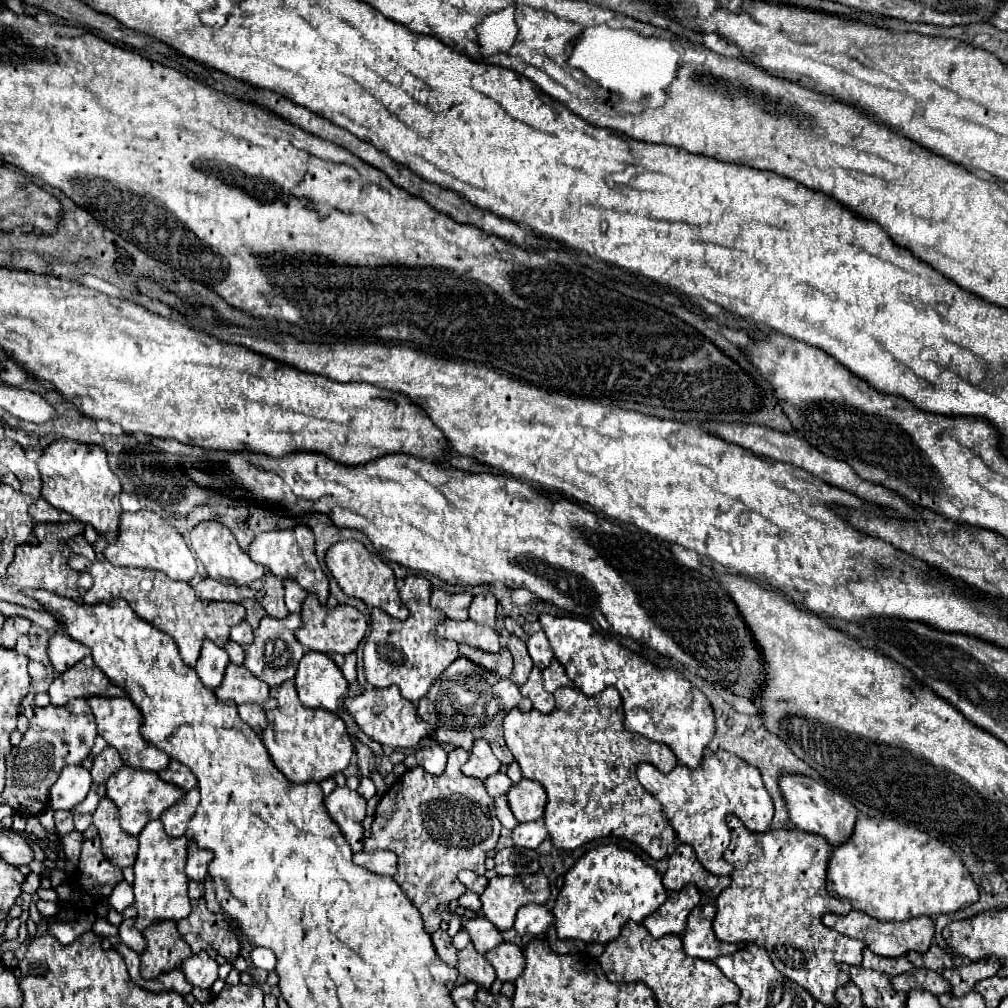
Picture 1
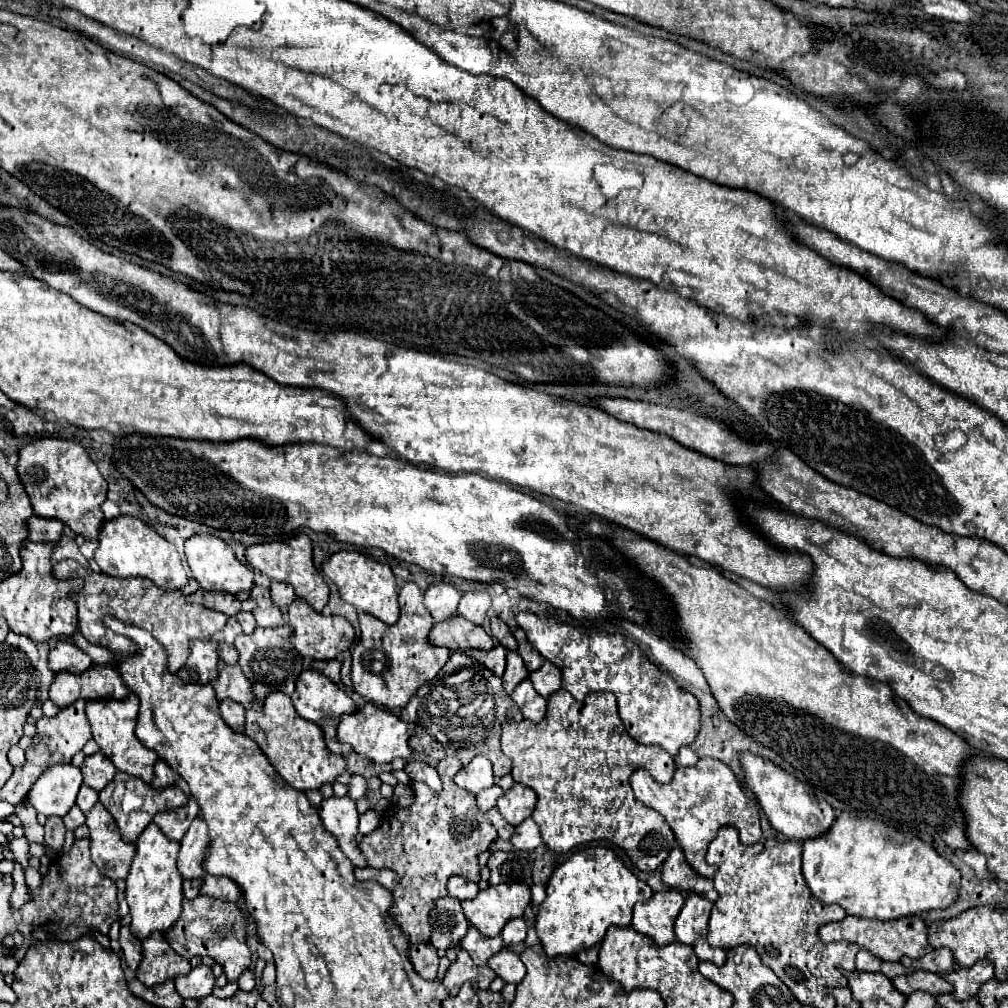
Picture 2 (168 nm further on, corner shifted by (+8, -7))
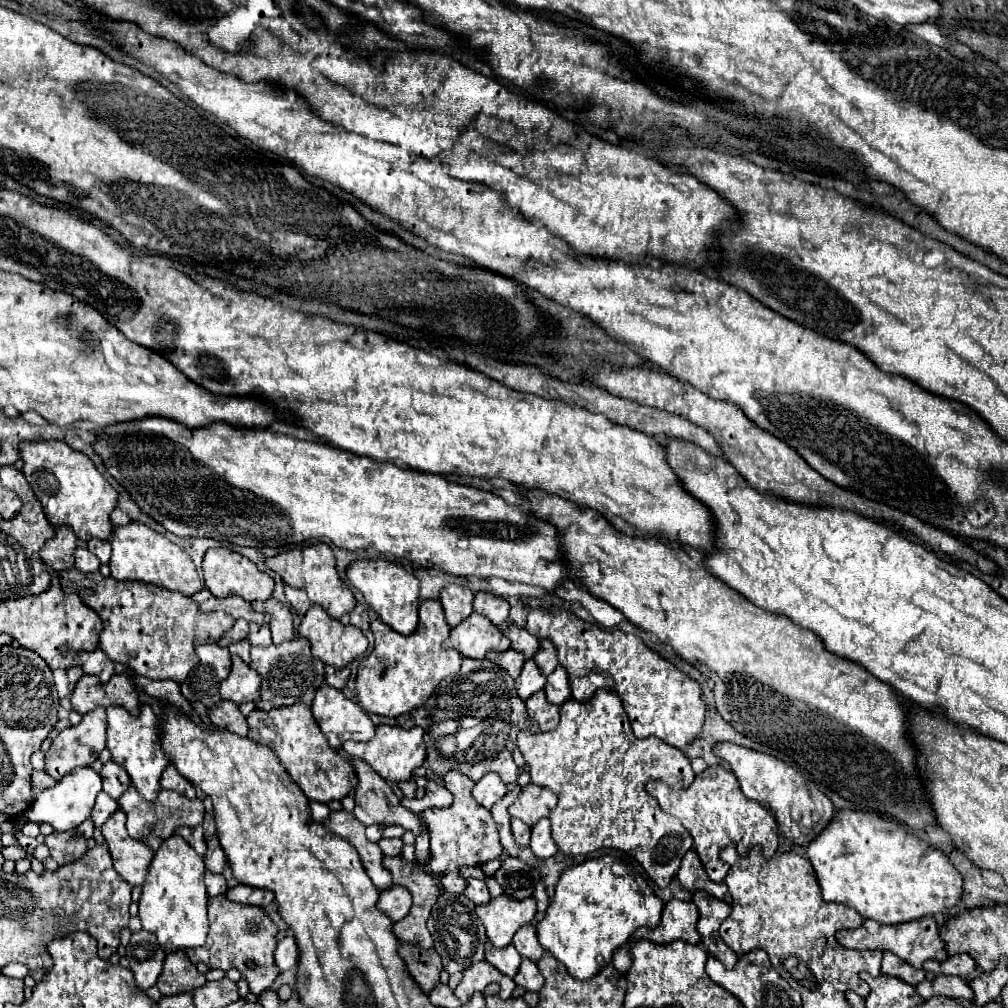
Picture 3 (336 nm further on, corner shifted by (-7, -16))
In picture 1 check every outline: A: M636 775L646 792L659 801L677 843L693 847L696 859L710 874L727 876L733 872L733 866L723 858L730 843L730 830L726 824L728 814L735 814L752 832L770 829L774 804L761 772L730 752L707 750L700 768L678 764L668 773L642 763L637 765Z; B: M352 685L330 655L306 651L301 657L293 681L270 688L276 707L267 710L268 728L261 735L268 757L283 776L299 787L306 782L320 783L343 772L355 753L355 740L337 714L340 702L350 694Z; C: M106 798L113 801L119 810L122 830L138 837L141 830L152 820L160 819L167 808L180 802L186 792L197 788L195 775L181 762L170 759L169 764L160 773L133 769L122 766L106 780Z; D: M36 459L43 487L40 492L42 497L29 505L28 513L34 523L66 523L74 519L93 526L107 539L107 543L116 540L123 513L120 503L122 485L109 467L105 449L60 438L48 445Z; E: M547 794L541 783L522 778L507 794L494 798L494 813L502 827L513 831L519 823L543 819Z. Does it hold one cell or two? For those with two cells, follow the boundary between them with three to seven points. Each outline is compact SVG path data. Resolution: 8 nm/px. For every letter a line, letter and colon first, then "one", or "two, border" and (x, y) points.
A: one
B: two, border (293, 681), (297, 698), (304, 705), (334, 710), (336, 712)
C: two, border (158, 773), (162, 779), (172, 783), (185, 793)
D: two, border (42, 498), (55, 507), (66, 511), (73, 518)
E: two, border (506, 795), (510, 812), (519, 822)

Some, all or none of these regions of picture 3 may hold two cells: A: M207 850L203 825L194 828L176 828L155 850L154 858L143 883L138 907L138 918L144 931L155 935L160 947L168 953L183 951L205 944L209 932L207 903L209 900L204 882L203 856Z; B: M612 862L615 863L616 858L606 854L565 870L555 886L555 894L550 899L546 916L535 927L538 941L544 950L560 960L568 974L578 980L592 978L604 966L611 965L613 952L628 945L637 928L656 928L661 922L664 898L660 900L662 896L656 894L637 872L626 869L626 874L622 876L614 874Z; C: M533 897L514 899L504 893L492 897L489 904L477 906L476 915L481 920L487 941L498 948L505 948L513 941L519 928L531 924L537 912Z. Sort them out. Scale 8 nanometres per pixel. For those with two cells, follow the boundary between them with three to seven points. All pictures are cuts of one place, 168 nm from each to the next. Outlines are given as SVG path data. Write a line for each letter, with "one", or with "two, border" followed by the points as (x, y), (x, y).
A: two, border (175, 833), (189, 845), (202, 857)
B: one
C: one

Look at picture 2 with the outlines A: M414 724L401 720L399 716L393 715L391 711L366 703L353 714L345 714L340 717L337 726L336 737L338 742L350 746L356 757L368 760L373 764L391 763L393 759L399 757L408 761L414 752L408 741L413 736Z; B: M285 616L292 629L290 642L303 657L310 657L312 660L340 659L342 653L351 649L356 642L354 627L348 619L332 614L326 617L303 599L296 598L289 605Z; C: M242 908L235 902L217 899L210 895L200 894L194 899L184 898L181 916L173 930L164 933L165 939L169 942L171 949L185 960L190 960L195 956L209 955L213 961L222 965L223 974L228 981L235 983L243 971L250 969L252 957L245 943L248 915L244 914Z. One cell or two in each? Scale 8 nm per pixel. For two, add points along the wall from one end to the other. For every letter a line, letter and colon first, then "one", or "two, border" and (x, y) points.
A: one
B: one
C: one

